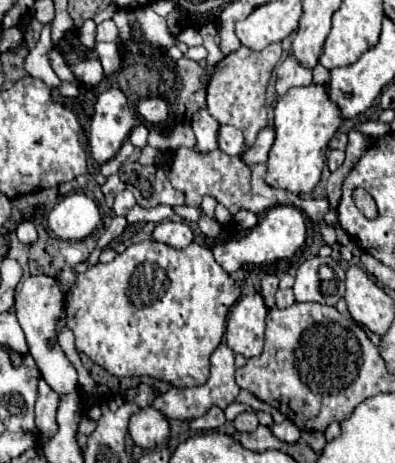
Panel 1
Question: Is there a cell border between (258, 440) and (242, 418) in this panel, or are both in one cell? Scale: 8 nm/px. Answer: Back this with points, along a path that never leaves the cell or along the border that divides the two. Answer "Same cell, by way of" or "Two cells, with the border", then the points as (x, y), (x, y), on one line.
Two cells, with the border (233, 430), (237, 430), (239, 433), (252, 433), (253, 431), (257, 430), (257, 427), (259, 427), (260, 424)

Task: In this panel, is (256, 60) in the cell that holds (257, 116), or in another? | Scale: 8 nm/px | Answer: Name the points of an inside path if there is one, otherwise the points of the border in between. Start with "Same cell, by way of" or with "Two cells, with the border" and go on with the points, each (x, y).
Same cell, by way of (248, 110), (242, 78)

